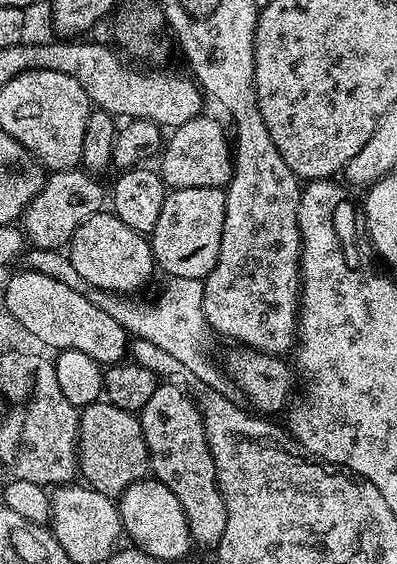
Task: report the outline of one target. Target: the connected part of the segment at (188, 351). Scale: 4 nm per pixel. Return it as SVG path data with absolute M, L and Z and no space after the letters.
M169 277L166 282L165 290L154 301L145 304L137 303L125 295L102 293L93 285L85 285L83 292L87 299L91 299L91 303L107 311L115 323L122 325L126 333L134 338L147 339L147 343L155 343L155 347L175 355L175 359L181 360L193 372L195 379L203 379L203 383L215 391L225 393L228 385L231 385L230 378L226 370L222 366L221 370L209 354L211 330L203 311L204 280Z

